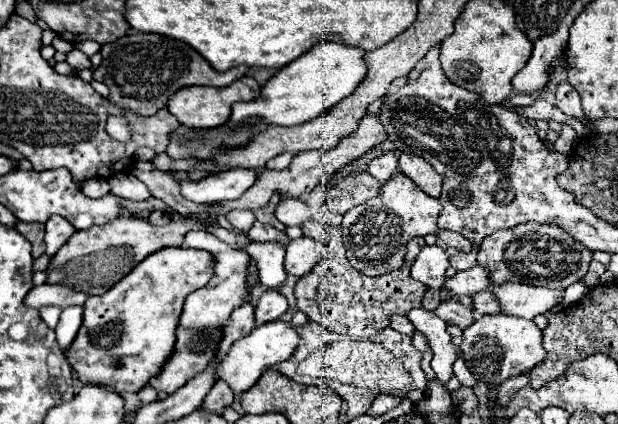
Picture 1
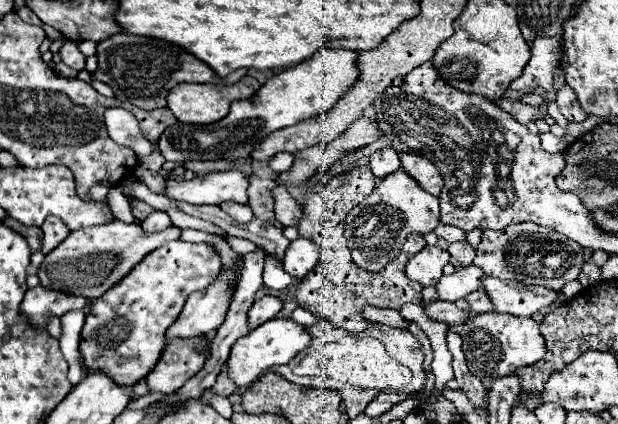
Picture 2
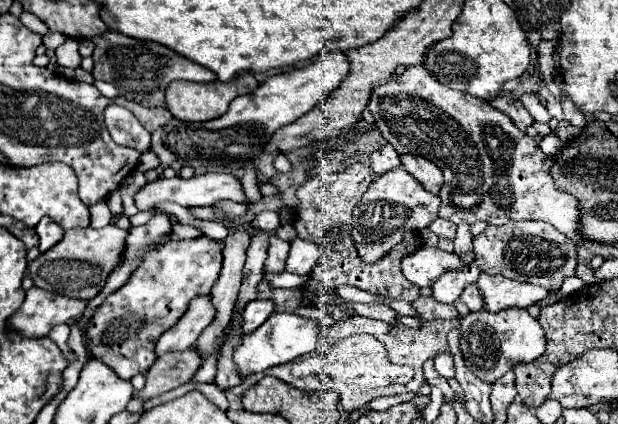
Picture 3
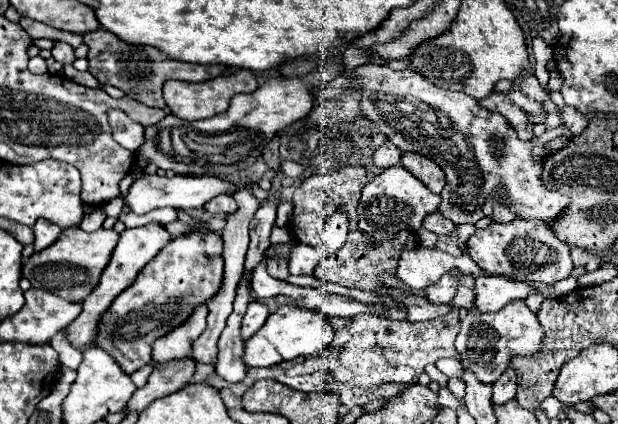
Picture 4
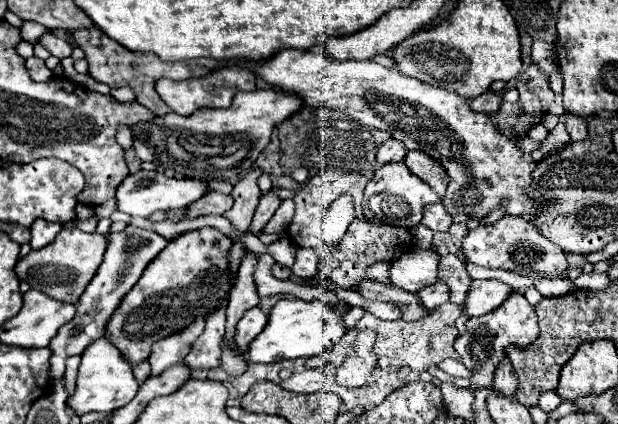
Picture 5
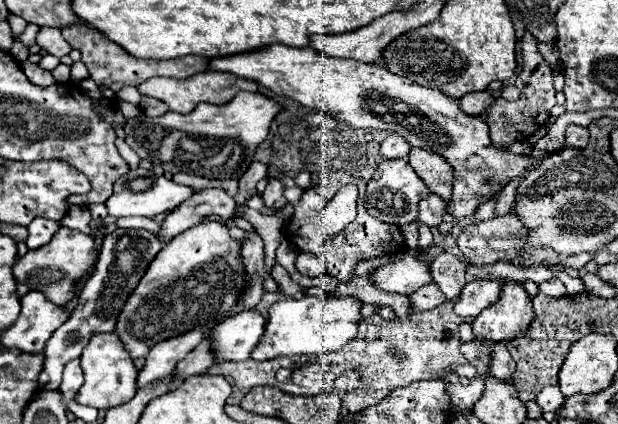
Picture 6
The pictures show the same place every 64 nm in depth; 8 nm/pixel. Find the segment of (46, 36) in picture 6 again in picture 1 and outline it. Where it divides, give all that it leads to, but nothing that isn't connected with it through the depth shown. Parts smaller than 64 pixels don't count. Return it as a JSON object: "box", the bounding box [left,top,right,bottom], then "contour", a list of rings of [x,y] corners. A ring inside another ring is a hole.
{"box":[66,50,90,70],"contour":[[[70,50],[68,54],[66,54],[66,62],[72,66],[72,68],[76,68],[76,70],[84,70],[84,68],[90,68],[90,60],[88,60],[88,56],[84,54],[84,52],[80,52],[80,50]]]}

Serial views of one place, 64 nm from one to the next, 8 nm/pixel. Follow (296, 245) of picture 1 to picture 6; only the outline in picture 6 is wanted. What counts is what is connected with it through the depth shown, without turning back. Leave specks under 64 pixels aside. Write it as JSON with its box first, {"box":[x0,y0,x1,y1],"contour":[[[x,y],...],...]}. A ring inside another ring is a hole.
{"box":[296,252,324,276],"contour":[[[302,252],[296,258],[296,270],[304,276],[322,276],[324,274],[324,264],[316,254]]]}

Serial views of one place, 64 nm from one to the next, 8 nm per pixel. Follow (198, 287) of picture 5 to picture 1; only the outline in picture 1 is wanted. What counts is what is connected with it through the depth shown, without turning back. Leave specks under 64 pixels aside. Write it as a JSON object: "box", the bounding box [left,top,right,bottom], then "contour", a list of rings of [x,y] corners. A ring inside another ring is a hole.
{"box":[68,248,214,392],"contour":[[[162,248],[152,256],[144,258],[124,280],[114,284],[104,296],[92,296],[84,304],[84,322],[76,340],[68,350],[68,362],[78,372],[82,384],[94,382],[112,386],[114,392],[138,392],[148,380],[160,372],[174,348],[174,328],[178,324],[184,300],[190,292],[208,284],[214,272],[214,260],[210,252],[194,248]]]}

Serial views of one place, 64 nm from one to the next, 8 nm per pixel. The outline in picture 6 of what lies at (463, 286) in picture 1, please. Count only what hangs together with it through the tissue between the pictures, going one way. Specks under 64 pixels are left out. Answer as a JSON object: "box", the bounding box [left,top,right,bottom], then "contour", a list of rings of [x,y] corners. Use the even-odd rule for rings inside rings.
{"box":[408,284,446,312],"contour":[[[426,284],[424,288],[418,288],[416,292],[412,292],[412,296],[408,296],[408,298],[410,298],[412,310],[416,310],[416,312],[432,310],[446,300],[436,284]]]}

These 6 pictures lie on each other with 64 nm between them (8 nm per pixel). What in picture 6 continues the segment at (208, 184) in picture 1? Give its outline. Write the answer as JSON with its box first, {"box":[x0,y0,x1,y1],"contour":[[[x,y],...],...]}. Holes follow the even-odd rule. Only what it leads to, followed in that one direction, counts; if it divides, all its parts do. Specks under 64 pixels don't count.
{"box":[104,168,194,218],"contour":[[[136,168],[136,170],[130,170],[128,174],[124,174],[124,176],[120,176],[116,180],[114,192],[104,202],[104,206],[106,206],[108,214],[116,216],[116,218],[118,216],[146,216],[146,218],[154,218],[158,214],[166,214],[166,212],[174,210],[178,204],[188,200],[192,194],[194,194],[194,190],[188,188],[188,186],[174,184],[166,176],[156,176],[152,170]]]}

